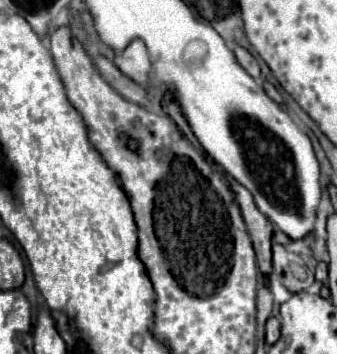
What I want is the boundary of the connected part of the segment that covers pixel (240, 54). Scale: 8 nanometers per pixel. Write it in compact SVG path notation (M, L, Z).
M236 47L234 49L234 55L236 55L236 59L238 59L238 63L254 77L254 79L258 79L260 77L260 67L258 67L258 63L256 63L256 59L244 49L244 47Z

